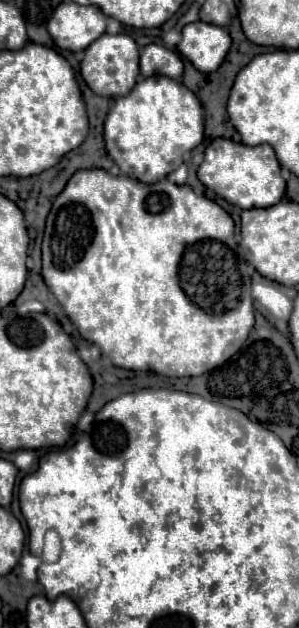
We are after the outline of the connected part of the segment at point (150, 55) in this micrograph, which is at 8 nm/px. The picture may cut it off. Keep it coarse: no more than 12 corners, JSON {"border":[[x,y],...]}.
{"border":[[148,44],[140,52],[140,74],[180,78],[182,58]]}

